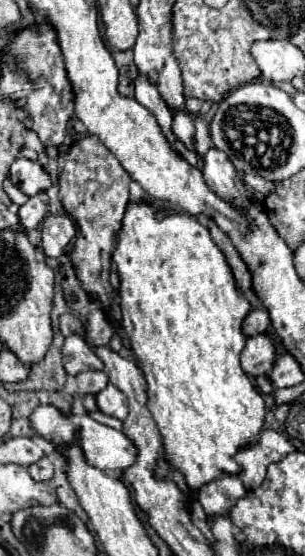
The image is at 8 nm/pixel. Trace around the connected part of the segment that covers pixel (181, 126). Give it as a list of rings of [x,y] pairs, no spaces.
[[[173,113],[173,131],[177,139],[189,149],[195,151],[195,125],[193,117],[187,113]]]

